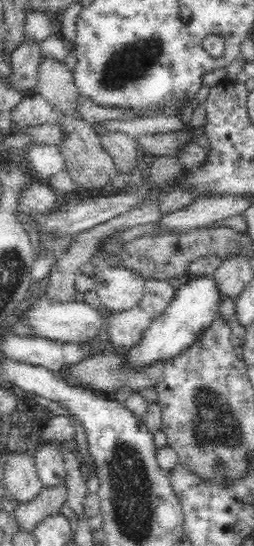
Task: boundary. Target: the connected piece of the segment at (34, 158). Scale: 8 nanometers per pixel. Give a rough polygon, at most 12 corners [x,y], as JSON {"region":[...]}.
{"region":[[55,145],[24,149],[33,175],[42,181],[64,169]]}

